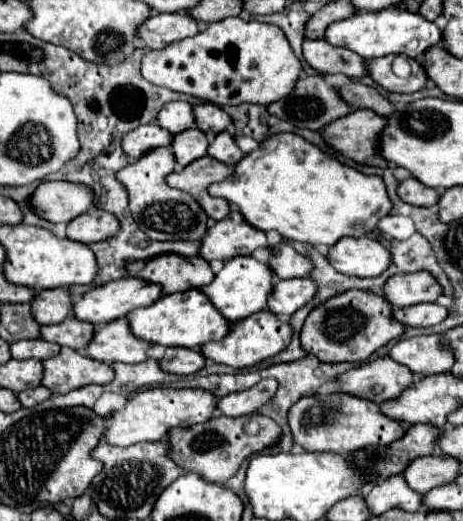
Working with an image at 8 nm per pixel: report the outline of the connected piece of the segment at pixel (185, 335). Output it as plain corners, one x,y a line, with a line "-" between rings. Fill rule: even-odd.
199,289
163,295
151,307
131,311
127,315
127,319
129,319
135,335
139,335
139,339
145,339
145,341
151,341
157,345
165,345
165,347
181,345
181,347
199,349
205,343
223,339
227,335
227,331
231,331
231,321
225,319
215,309
215,305
209,301
209,297

